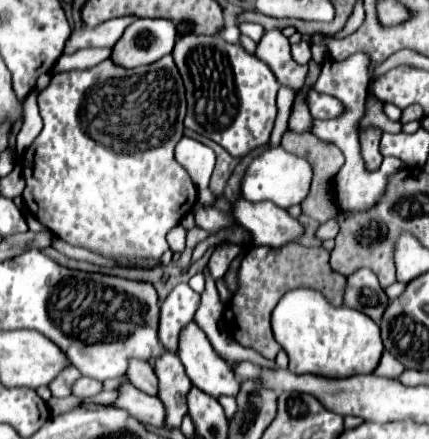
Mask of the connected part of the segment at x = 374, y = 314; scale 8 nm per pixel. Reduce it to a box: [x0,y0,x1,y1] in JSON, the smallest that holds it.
[345,268,389,324]

